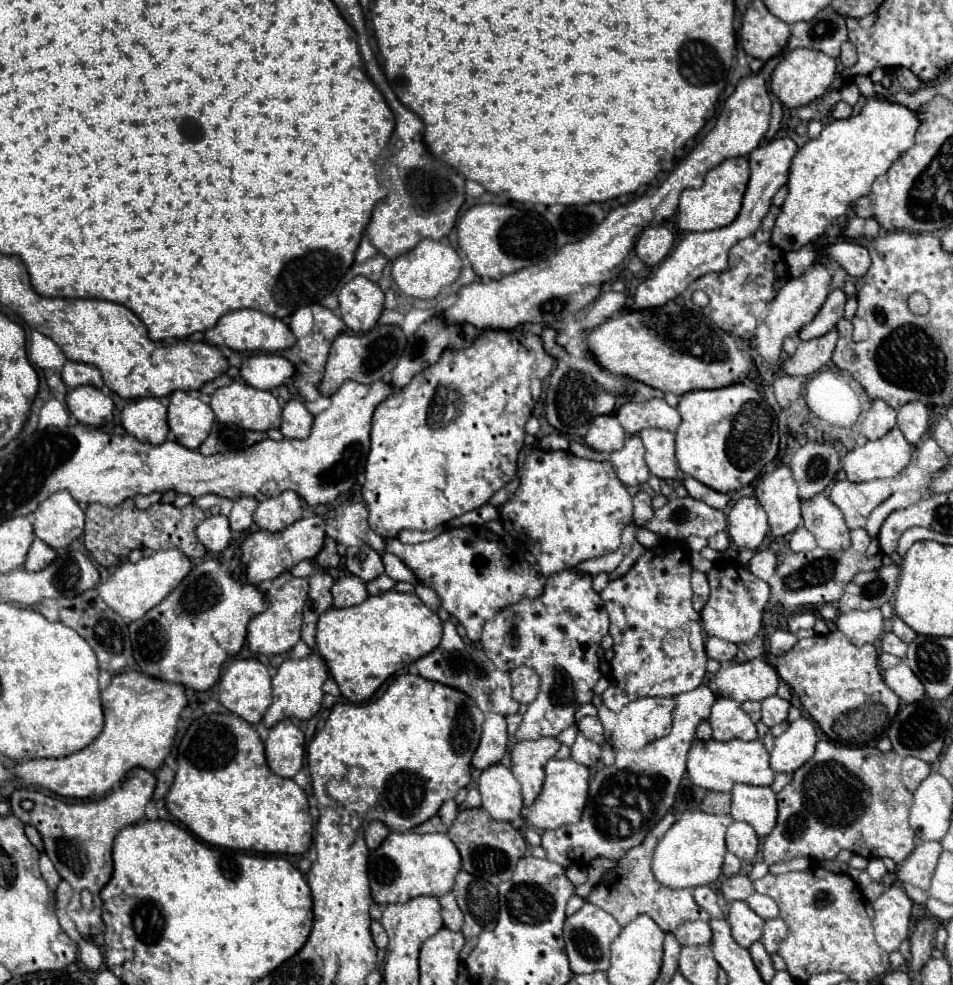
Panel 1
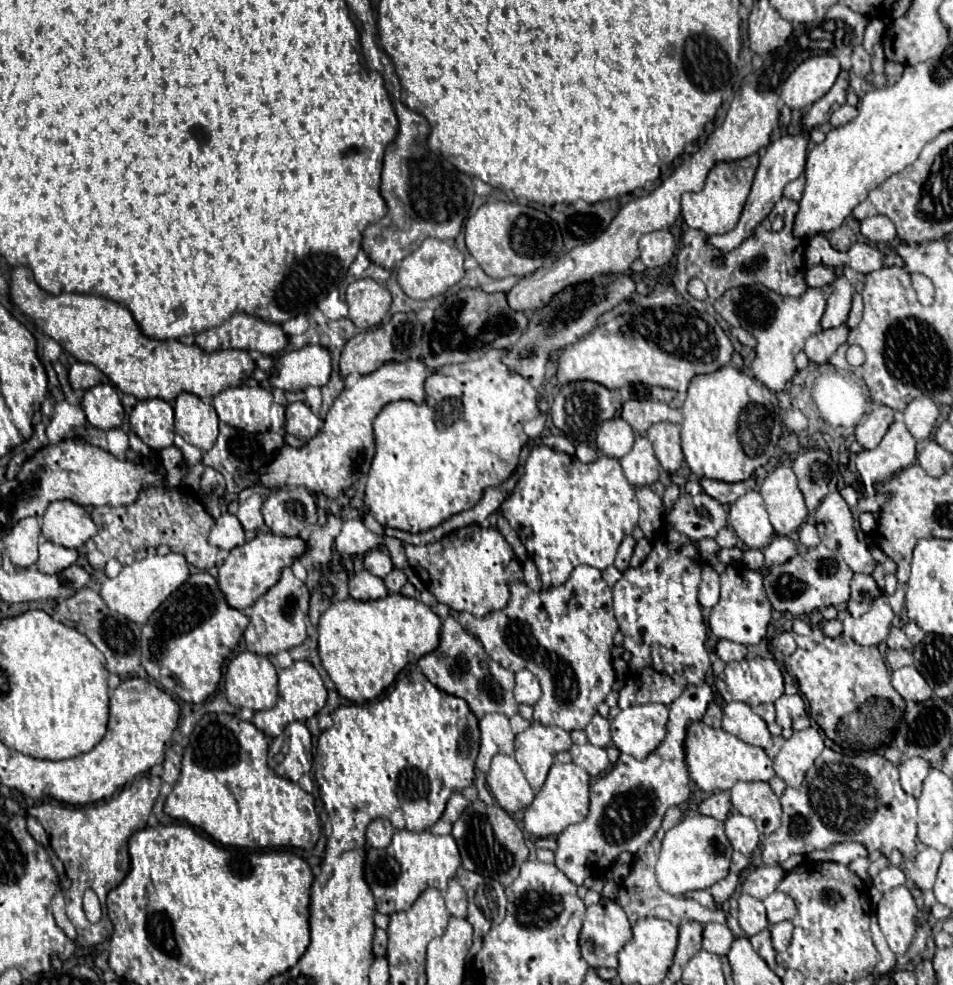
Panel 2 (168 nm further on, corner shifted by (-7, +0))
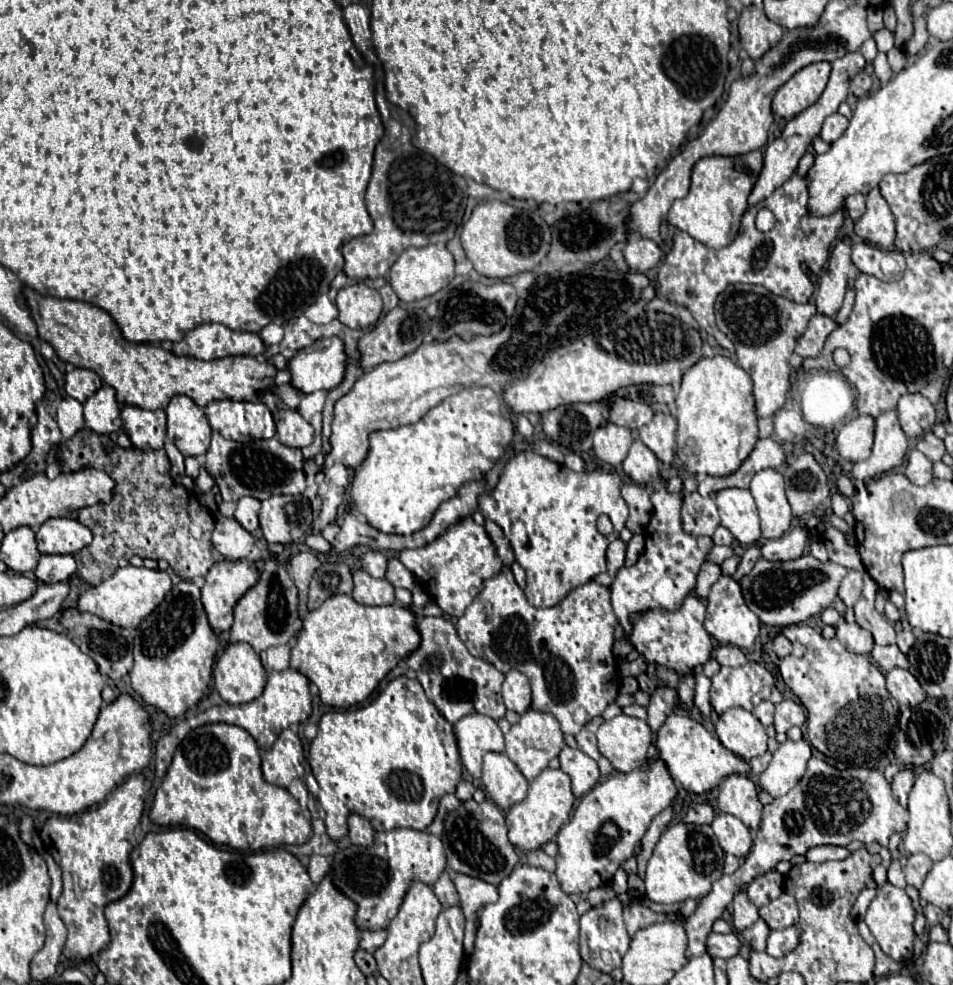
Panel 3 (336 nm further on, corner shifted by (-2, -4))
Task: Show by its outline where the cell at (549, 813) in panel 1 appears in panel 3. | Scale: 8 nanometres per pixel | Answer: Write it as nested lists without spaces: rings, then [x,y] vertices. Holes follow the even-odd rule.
[[[545,769],[539,777],[529,783],[527,797],[521,803],[515,803],[505,815],[511,845],[521,851],[533,851],[551,841],[559,833],[559,829],[569,821],[573,803],[575,799],[571,793],[571,779],[561,769]]]

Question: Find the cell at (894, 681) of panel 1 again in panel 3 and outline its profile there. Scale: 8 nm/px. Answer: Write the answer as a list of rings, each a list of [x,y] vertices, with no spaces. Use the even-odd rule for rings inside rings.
[[[893,669],[885,677],[887,677],[887,689],[899,705],[915,707],[925,699],[923,687],[907,669]]]

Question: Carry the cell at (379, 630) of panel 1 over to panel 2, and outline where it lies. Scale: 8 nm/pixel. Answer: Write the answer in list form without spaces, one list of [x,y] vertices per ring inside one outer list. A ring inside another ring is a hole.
[[[388,593],[376,601],[356,601],[352,597],[330,605],[318,623],[318,651],[322,665],[334,681],[338,693],[352,703],[366,703],[377,699],[393,684],[410,661],[418,661],[424,653],[432,653],[440,645],[440,617],[422,601],[410,599],[402,593]]]

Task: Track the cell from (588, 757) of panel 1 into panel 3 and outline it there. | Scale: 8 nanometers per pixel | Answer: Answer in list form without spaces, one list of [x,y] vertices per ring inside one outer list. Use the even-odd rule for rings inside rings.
[[[563,747],[559,753],[559,763],[561,763],[561,771],[565,771],[571,777],[571,791],[575,799],[589,793],[593,785],[599,781],[597,763],[579,749]]]

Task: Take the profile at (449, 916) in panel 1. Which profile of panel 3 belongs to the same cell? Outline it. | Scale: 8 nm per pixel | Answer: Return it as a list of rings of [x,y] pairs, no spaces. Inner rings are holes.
[[[443,871],[441,877],[435,881],[433,885],[433,891],[437,895],[437,899],[441,901],[443,907],[453,907],[453,905],[459,905],[459,895],[455,891],[455,885],[451,881],[451,875],[449,871]]]

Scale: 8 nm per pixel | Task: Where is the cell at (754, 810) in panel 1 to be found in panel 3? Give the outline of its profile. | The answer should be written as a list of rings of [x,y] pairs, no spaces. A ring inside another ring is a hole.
[[[729,775],[719,785],[717,807],[723,813],[731,813],[741,819],[751,831],[759,829],[763,805],[757,799],[755,783],[745,775]]]

